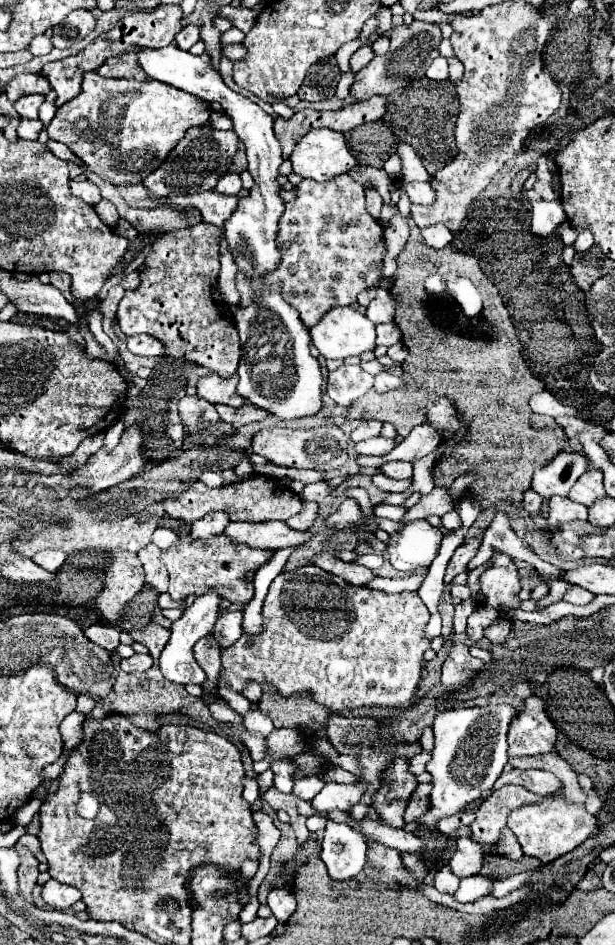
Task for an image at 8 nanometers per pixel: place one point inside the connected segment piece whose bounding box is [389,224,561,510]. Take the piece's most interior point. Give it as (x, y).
(478, 362)

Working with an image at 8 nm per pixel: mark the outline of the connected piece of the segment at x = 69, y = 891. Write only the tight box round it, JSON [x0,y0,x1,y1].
[43,880,81,910]

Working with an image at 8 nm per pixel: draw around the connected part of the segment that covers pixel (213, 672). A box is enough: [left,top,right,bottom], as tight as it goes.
[195,636,221,696]

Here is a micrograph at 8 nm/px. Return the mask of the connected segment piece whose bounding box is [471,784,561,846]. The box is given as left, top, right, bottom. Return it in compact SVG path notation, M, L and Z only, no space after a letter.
M503 786L493 792L475 812L475 820L471 822L471 840L481 846L495 846L501 838L501 830L507 826L507 818L511 810L519 806L527 806L527 802L539 802L539 798L557 798L561 792L539 796L523 790L523 786Z

